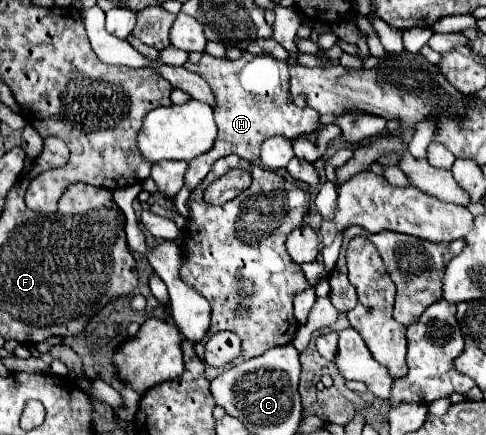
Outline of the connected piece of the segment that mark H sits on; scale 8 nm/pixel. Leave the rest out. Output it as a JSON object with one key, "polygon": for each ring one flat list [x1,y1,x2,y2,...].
{"polygon":[[244,51,236,61,232,59,216,59,210,55,202,55,198,63,198,75,208,81,216,105,214,105,214,117,218,125,218,137,214,141,214,147,192,159,188,165,188,171,184,175,184,185,194,191,204,177,208,175,210,167,220,159,228,155,238,155,242,159,248,159,250,163,258,161,260,145,270,135,282,135,288,139,310,135,320,129,320,115,310,107,298,107,288,97,288,63,278,61,268,55,250,55]]}

